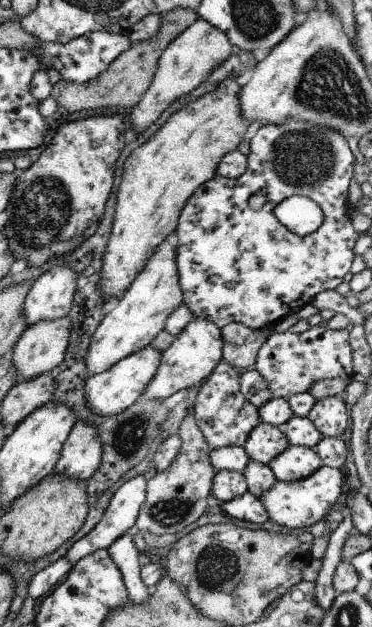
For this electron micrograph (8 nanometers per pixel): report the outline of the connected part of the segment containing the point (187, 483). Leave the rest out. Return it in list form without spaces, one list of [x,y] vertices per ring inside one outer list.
[[[184,415],[177,435],[180,447],[175,459],[167,469],[158,471],[146,481],[145,499],[135,519],[133,530],[151,533],[152,536],[168,534],[171,537],[193,523],[207,507],[206,499],[210,496],[211,479],[216,471],[211,467],[209,445],[197,429],[194,415]]]

